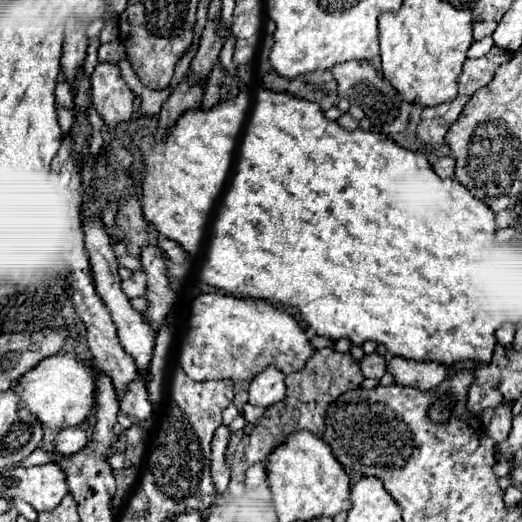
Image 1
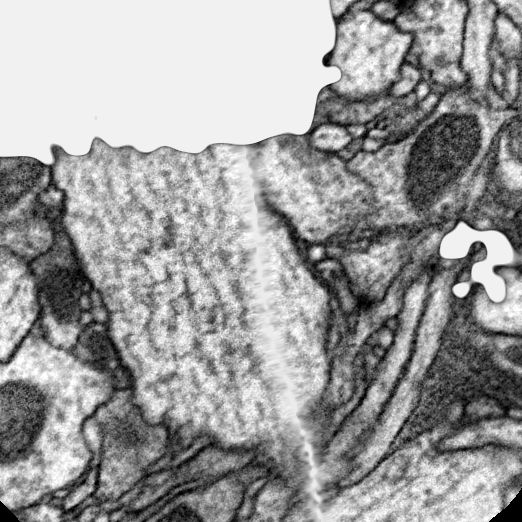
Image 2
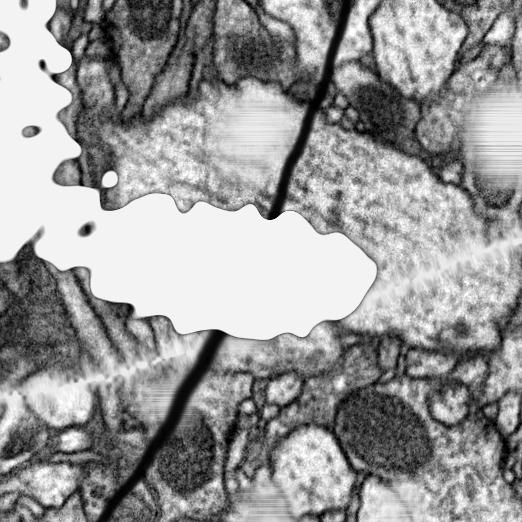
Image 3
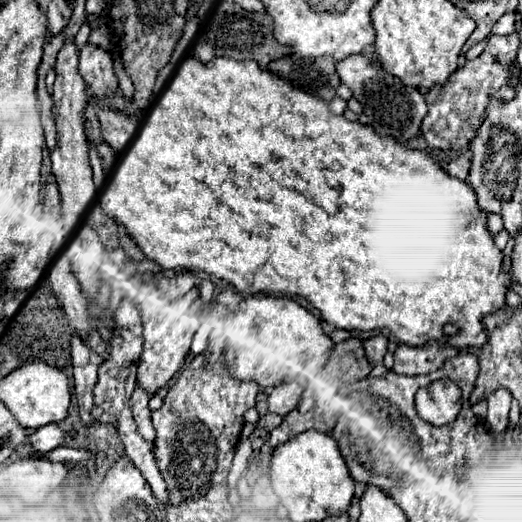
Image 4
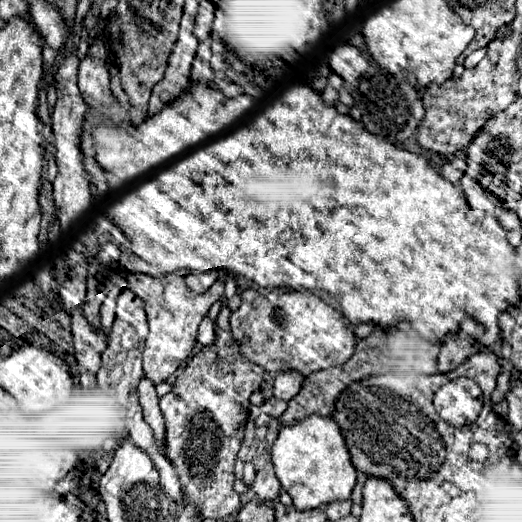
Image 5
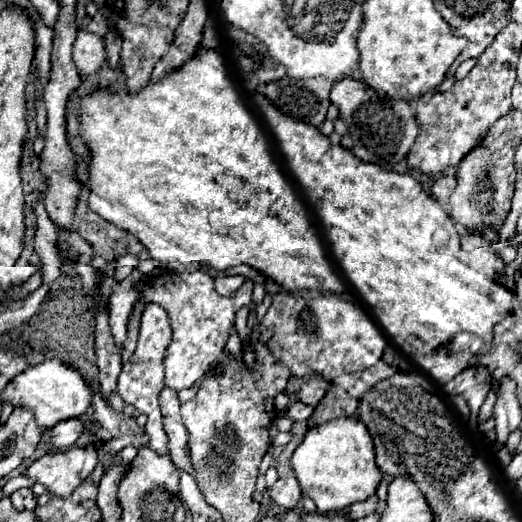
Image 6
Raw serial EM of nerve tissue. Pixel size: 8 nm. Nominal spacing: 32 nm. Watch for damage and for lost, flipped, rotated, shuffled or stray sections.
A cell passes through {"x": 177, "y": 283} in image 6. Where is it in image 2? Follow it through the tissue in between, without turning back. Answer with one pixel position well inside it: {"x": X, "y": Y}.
{"x": 371, "y": 269}

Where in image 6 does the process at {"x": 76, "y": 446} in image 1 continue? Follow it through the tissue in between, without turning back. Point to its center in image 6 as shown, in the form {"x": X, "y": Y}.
{"x": 66, "y": 435}

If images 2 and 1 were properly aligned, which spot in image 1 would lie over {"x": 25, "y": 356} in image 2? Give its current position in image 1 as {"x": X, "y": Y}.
{"x": 366, "y": 33}

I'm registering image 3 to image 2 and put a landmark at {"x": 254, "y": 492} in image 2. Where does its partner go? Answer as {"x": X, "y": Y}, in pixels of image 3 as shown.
{"x": 118, "y": 94}

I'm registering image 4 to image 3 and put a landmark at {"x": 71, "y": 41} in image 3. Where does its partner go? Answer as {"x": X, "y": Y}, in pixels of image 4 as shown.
{"x": 71, "y": 33}

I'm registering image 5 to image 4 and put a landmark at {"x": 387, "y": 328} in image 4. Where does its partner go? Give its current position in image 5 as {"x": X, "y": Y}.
{"x": 406, "y": 326}

